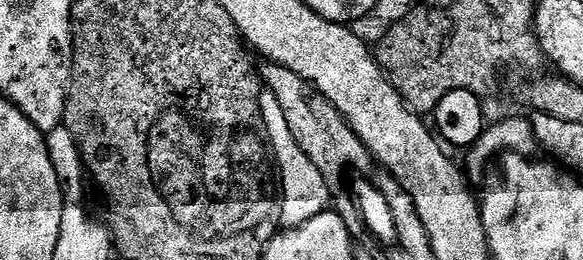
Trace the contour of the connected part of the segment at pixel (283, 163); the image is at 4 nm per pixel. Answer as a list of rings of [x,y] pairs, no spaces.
[[[264,91],[259,96],[259,109],[263,112],[263,129],[269,142],[270,152],[273,154],[274,164],[277,166],[278,176],[281,178],[278,220],[283,220],[282,224],[287,227],[303,225],[310,217],[315,217],[328,208],[327,184],[321,171],[313,167],[313,159],[309,159],[309,155],[305,155],[305,151],[301,151],[301,147],[293,139],[289,131],[289,123],[285,123],[285,111],[281,111],[281,103],[277,103],[273,94]]]

